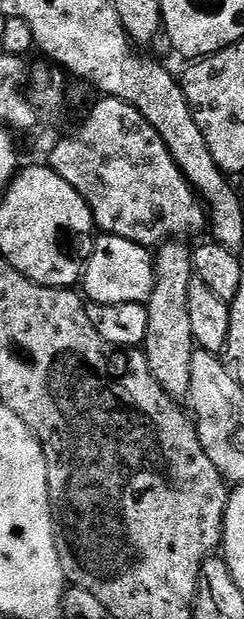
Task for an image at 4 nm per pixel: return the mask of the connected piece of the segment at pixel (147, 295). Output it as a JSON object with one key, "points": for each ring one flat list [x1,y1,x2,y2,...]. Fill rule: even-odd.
{"points":[[95,237,95,245,87,255,81,278,81,293,88,302,142,305,151,298,154,286,155,263,148,246,120,237]]}

